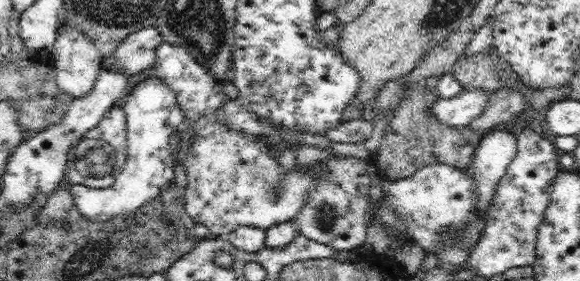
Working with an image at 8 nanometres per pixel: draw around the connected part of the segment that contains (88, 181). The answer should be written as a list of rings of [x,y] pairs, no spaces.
[[[113,106],[101,118],[99,125],[90,129],[67,155],[66,183],[83,184],[93,188],[110,188],[125,165],[126,115],[123,108]]]

